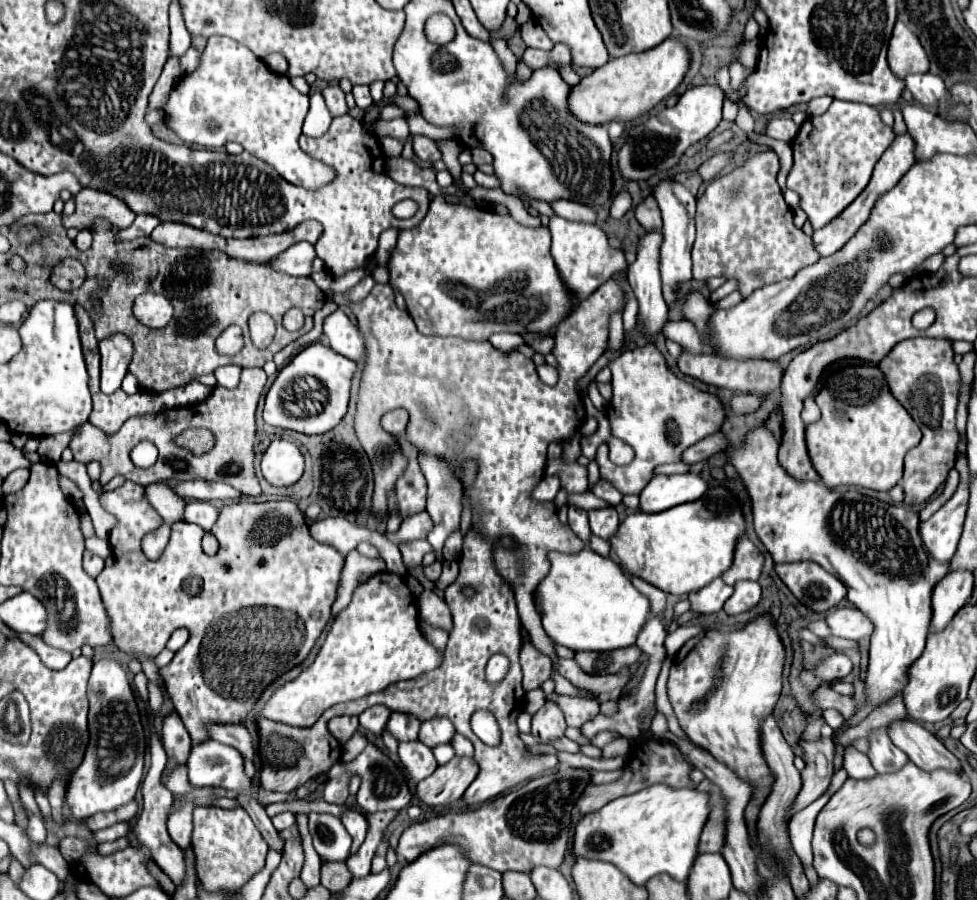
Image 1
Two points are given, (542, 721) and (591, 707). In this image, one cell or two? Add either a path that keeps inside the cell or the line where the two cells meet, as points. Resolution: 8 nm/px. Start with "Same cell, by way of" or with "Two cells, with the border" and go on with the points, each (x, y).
Two cells, with the border (547, 700), (555, 701), (561, 707), (562, 713), (564, 714), (568, 726)

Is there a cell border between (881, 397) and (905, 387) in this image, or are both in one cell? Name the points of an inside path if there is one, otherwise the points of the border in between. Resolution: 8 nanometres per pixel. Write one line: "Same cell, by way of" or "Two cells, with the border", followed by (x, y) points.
Two cells, with the border (877, 365), (879, 370), (883, 372), (887, 386), (889, 386), (889, 390), (895, 397), (895, 400), (907, 410), (915, 424), (921, 429), (921, 440)

